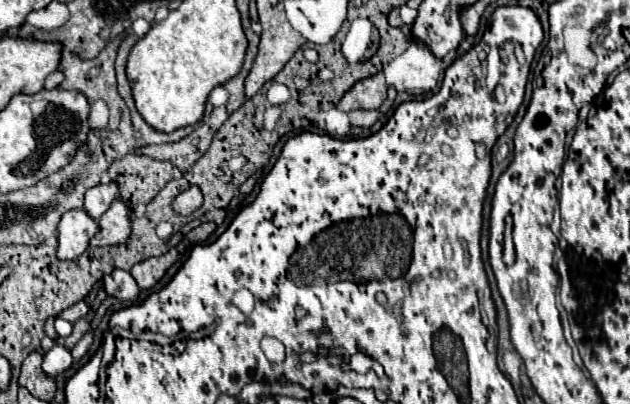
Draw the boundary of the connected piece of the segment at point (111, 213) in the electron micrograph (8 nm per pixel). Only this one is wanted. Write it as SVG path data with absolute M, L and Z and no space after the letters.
M114 201L110 209L96 221L100 233L92 237L90 245L118 245L130 237L130 211L122 201Z

